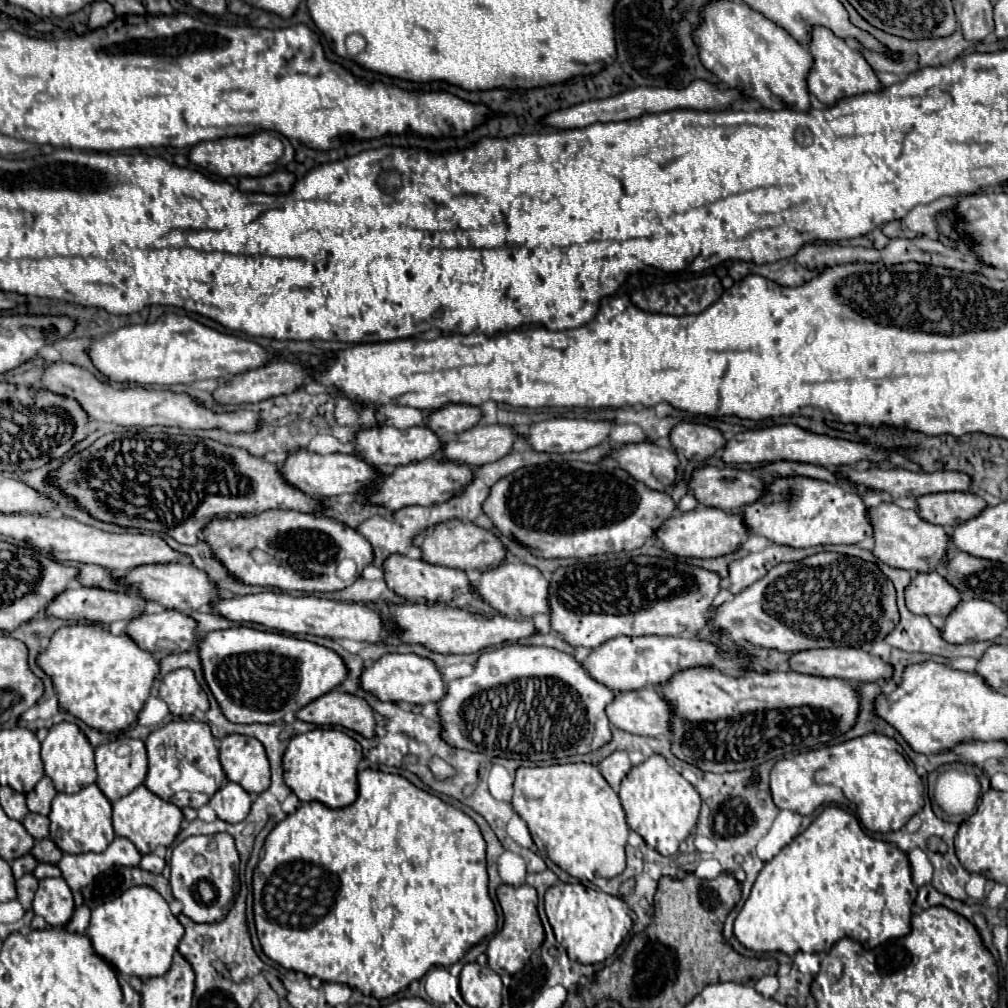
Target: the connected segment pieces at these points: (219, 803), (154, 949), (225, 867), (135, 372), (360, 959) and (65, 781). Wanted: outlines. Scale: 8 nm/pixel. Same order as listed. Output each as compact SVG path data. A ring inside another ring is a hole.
M229 781L225 787L221 787L209 801L209 805L215 809L217 817L227 823L239 823L247 817L251 807L251 797L247 791L243 791L241 785Z
M147 885L131 887L115 901L99 905L93 909L89 923L89 937L97 955L113 965L121 975L139 979L161 977L167 973L183 933L185 929L171 913L167 901Z
M215 833L213 835L195 835L187 837L183 843L179 843L173 849L173 857L169 861L171 865L171 889L175 899L183 903L183 913L197 921L197 923L213 923L225 917L225 913L231 909L235 897L233 897L233 883L235 883L235 867L237 867L239 855L233 845L233 837L229 833ZM205 879L213 891L215 899L205 903L201 901L197 893L197 883Z
M175 313L161 315L155 323L129 325L101 339L93 339L87 353L109 381L139 385L189 385L199 379L229 379L261 367L271 359L271 355L253 341L219 333L187 315Z
M365 769L359 773L359 797L355 803L343 807L343 809L329 809L317 801L313 803L301 803L301 807L293 813L293 815L287 815L281 823L275 825L275 829L269 833L269 839L265 841L265 855L263 859L259 861L259 865L255 867L255 873L253 873L253 917L255 917L255 929L257 929L257 937L259 937L259 943L263 947L263 953L273 959L275 963L279 963L281 967L285 969L291 969L291 971L299 971L299 973L305 973L307 977L319 977L323 983L343 983L343 985L349 985L351 989L359 989L363 995L367 997L375 997L375 999L387 999L395 993L399 993L401 989L409 987L411 981L415 979L421 979L431 967L451 967L453 963L457 963L473 945L477 945L481 939L485 939L487 935L495 933L497 929L497 913L495 913L495 907L493 907L493 901L489 897L489 891L487 891L487 869L485 869L485 841L481 837L481 831L477 827L477 823L465 815L463 811L447 805L445 801L441 801L439 797L435 795L429 795L427 791L421 791L417 789L415 785L411 785L407 779L403 779L401 775L391 775L391 773L381 773L381 771L375 771L375 769Z
M59 723L49 729L47 739L41 743L41 759L45 765L45 775L51 777L53 785L59 793L77 793L83 787L95 783L95 779L97 779L93 747L79 733L77 725L73 725L73 723Z

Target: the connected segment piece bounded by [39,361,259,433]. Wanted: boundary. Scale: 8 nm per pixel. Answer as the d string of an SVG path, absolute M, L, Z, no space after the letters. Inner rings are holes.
M61 361L43 369L39 389L47 389L51 393L59 393L59 395L79 401L79 405L83 405L83 411L87 413L89 421L115 423L115 425L123 425L123 427L131 427L131 425L141 425L141 427L167 425L167 427L183 427L183 429L221 427L229 433L241 433L241 431L253 431L259 421L259 415L253 411L235 411L235 413L221 413L221 415L207 411L185 393L171 393L171 391L143 389L143 387L113 389L111 385L101 383L95 375L91 375L83 367L77 367L71 363L61 363Z

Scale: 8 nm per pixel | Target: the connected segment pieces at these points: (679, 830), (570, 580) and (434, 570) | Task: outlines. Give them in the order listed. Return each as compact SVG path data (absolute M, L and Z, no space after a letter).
M629 753L629 758L633 769L621 781L619 789L619 799L627 813L627 825L645 839L647 847L661 855L675 855L681 841L687 839L691 827L697 823L701 797L695 787L665 761L665 757L651 755L645 758L644 753Z
M621 557L603 561L575 563L553 571L549 581L549 609L551 629L557 631L565 643L573 647L595 649L601 643L619 635L659 635L659 637L695 637L711 617L711 603L719 593L719 575L707 569L693 567L689 563L669 561L661 557Z
M413 546L405 555L391 555L387 561L383 561L383 573L385 573L385 583L391 591L401 595L407 601L439 601L439 603L449 603L453 597L459 597L469 591L469 579L463 571L451 569L451 567L441 567L441 565L431 565L425 563L421 550Z

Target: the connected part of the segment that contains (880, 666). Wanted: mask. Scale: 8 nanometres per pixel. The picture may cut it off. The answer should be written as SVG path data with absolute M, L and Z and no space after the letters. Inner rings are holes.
M833 647L833 649L807 649L799 653L791 653L789 667L795 673L805 675L819 675L819 677L839 677L847 679L851 683L865 683L865 681L879 681L885 677L891 677L891 665L885 663L879 657L873 657L857 647Z

